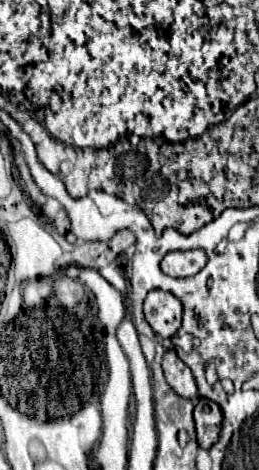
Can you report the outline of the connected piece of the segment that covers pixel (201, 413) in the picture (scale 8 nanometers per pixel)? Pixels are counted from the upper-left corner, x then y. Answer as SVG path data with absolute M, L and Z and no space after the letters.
M199 398L197 406L195 406L195 426L197 426L197 442L201 448L211 448L221 432L221 422L223 422L223 414L221 408L207 400L207 398Z

